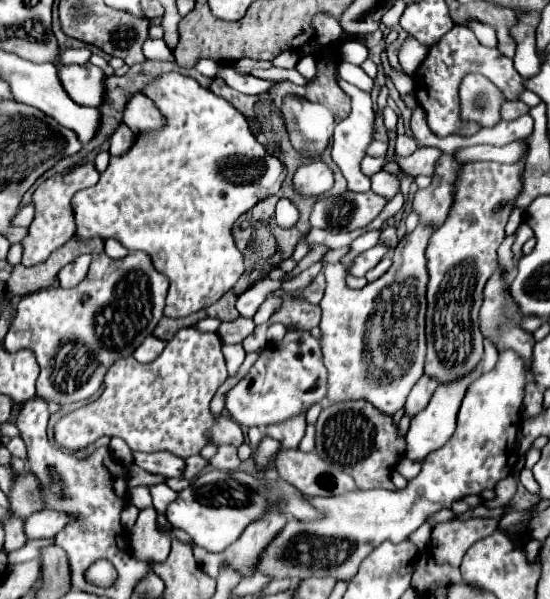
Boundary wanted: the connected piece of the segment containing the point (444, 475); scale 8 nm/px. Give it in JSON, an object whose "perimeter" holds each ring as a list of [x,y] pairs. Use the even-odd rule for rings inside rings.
{"perimeter":[[[511,351],[499,353],[495,369],[471,381],[459,407],[453,437],[423,461],[421,473],[411,479],[405,489],[369,489],[311,499],[325,517],[311,523],[289,519],[277,539],[265,549],[259,571],[275,575],[275,579],[309,579],[329,575],[349,581],[359,563],[383,541],[405,541],[441,509],[451,509],[455,501],[467,495],[479,495],[485,489],[493,489],[511,473],[517,461],[515,443],[525,383],[527,375],[519,355]]]}

